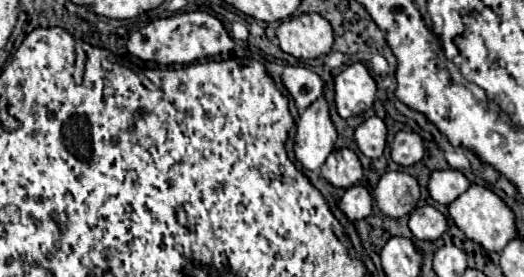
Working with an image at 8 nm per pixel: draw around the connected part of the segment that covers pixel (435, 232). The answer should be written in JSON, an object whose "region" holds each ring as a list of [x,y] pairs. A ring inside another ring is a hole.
{"region":[[[425,205],[411,213],[409,229],[421,241],[435,241],[447,231],[447,221],[435,207]]]}

